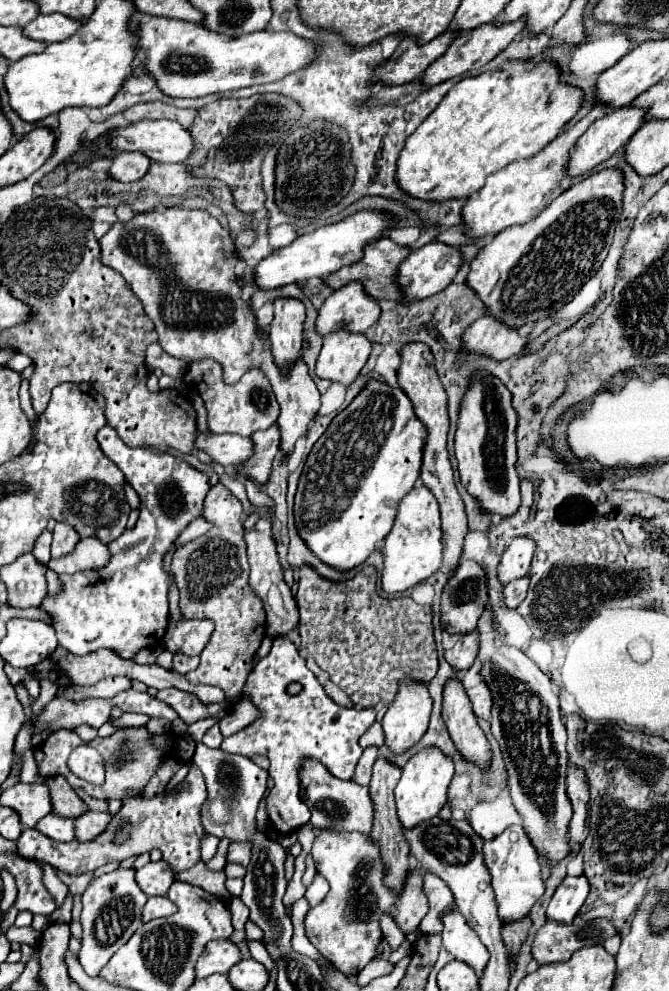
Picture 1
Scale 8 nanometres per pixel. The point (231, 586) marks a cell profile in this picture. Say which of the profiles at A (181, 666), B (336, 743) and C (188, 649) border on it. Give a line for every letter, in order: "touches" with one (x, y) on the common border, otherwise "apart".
A: touches (196, 668)
B: touches (244, 682)
C: touches (211, 633)

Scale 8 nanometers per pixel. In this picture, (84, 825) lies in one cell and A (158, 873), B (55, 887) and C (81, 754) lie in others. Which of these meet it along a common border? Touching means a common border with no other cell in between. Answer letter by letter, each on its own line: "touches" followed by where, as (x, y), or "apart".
A: apart
B: apart
C: apart

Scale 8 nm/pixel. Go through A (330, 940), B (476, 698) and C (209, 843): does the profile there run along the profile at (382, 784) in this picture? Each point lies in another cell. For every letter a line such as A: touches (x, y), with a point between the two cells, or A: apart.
A: touches (386, 867)
B: apart
C: apart

